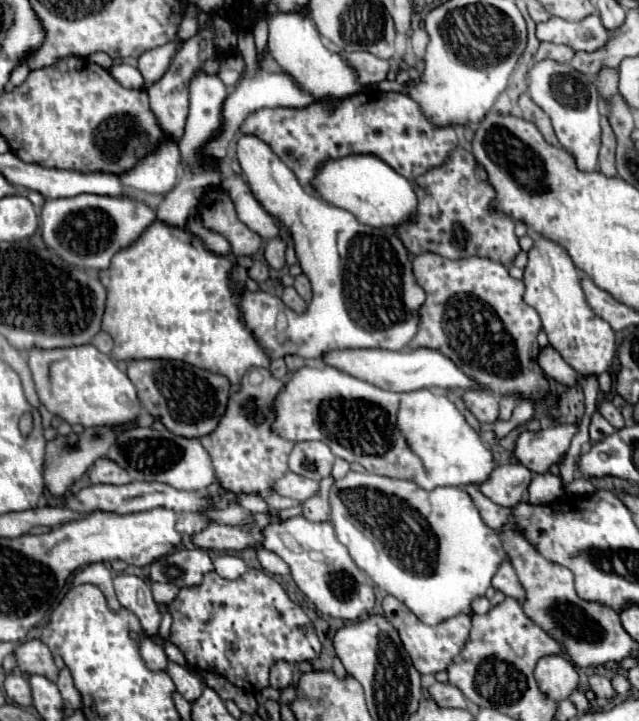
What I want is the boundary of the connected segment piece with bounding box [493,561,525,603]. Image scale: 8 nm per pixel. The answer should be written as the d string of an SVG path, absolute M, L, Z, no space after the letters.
M503 563L503 567L499 567L499 571L493 577L493 587L497 591L501 591L507 597L517 599L519 603L525 603L525 589L519 583L519 577L515 573L515 569L511 567L511 563Z

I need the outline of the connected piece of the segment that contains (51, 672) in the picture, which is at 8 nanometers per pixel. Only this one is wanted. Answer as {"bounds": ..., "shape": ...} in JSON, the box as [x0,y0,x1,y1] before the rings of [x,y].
{"bounds":[15,639,59,683],"shape":[[[33,639],[33,641],[27,641],[23,645],[17,647],[15,651],[15,657],[17,657],[17,665],[19,669],[27,675],[41,675],[41,677],[47,677],[49,681],[57,683],[57,677],[59,677],[59,669],[55,667],[53,663],[53,655],[51,651],[47,649],[45,643]]]}

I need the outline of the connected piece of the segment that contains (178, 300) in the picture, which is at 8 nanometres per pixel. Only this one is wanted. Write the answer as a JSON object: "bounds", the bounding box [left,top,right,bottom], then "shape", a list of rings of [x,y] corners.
{"bounds":[99,221,269,385],"shape":[[[153,221],[151,227],[127,251],[119,251],[107,271],[99,273],[101,283],[107,287],[107,311],[103,315],[103,331],[115,341],[111,357],[115,361],[137,359],[175,359],[185,361],[207,371],[227,375],[231,385],[239,383],[247,369],[269,367],[269,357],[257,345],[251,331],[239,315],[239,295],[229,287],[229,271],[235,257],[223,257],[207,251],[203,243],[181,227]]]}

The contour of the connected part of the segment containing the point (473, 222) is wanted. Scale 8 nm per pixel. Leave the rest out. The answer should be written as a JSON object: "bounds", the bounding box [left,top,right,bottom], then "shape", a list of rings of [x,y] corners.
{"bounds":[397,147,519,267],"shape":[[[457,147],[455,155],[451,155],[443,167],[427,171],[413,181],[413,187],[419,199],[419,217],[415,223],[407,223],[397,231],[399,239],[407,243],[409,253],[419,255],[431,251],[449,259],[477,255],[495,259],[505,267],[513,265],[513,259],[519,253],[519,243],[513,233],[513,219],[493,207],[495,189],[483,167],[475,161],[473,153]]]}

